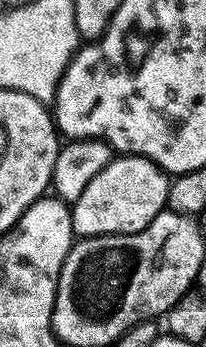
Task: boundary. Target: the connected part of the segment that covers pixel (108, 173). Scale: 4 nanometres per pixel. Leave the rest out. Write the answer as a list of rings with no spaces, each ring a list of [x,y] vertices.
[[[125,154],[122,156],[112,157],[109,164],[105,164],[105,168],[101,168],[101,172],[97,172],[97,176],[93,176],[93,180],[89,180],[89,184],[85,187],[85,192],[81,192],[81,196],[77,196],[77,200],[71,206],[71,228],[79,238],[92,238],[93,236],[109,236],[110,234],[136,234],[143,229],[160,214],[167,205],[167,197],[169,196],[169,188],[171,187],[171,178],[157,164],[153,164],[147,158],[142,158],[136,154]]]

